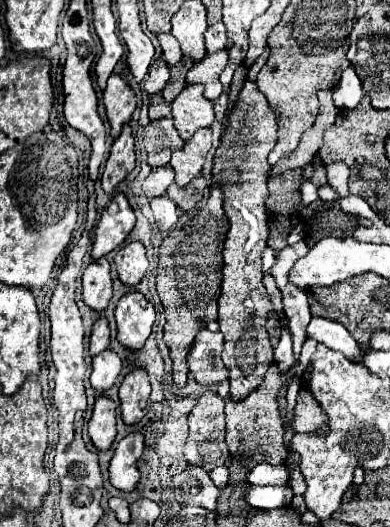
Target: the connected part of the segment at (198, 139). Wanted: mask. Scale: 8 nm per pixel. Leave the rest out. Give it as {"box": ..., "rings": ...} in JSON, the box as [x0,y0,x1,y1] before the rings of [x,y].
{"box":[171,129,211,187],"rings":[[[199,129],[183,149],[177,149],[171,157],[171,167],[175,169],[175,183],[185,187],[203,169],[205,157],[211,149],[211,129]]]}

